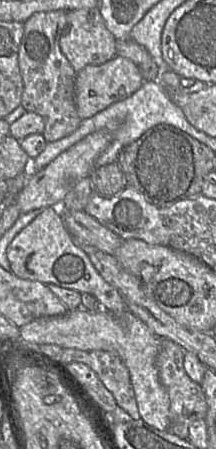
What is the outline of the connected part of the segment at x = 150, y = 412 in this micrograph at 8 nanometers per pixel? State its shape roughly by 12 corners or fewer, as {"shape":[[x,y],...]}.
{"shape":[[78,308],[20,327],[20,341],[115,353],[140,419],[168,430],[160,338],[129,310]]}

